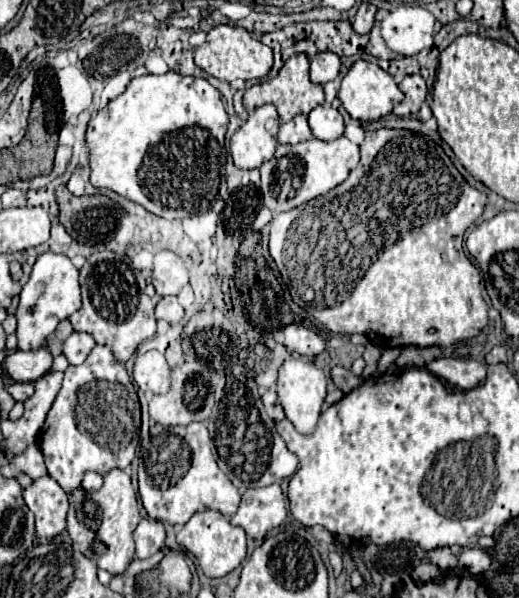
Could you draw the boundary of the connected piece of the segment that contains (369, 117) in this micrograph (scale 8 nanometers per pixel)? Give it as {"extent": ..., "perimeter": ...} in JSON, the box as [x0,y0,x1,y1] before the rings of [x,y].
{"extent":[338,60,402,122],"perimeter":[[[358,60],[352,64],[348,74],[344,76],[338,98],[340,98],[342,106],[346,108],[346,112],[350,114],[350,118],[374,122],[374,120],[380,120],[382,116],[390,114],[392,108],[402,102],[402,92],[398,88],[398,84],[394,82],[394,78],[388,72],[384,72],[378,64]]]}

